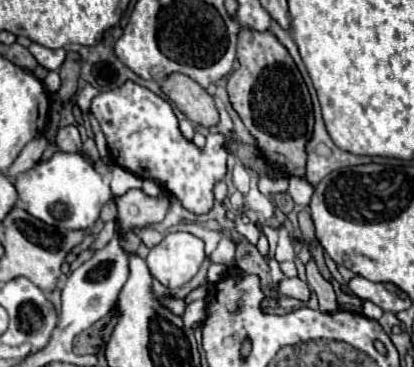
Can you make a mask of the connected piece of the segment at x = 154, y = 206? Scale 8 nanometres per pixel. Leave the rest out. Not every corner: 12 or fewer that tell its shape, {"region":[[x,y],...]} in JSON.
{"region":[[129,189],[117,203],[119,231],[133,231],[163,219],[167,195],[151,197]]}

